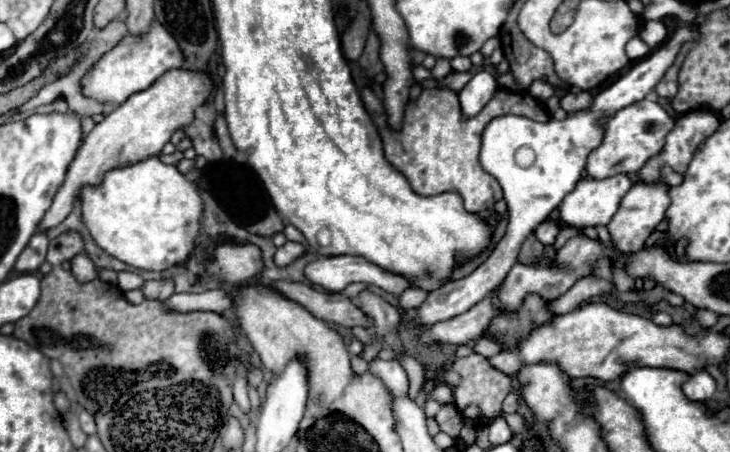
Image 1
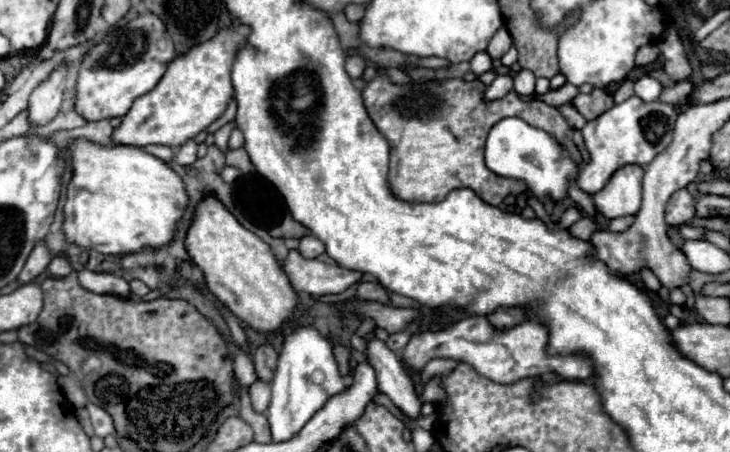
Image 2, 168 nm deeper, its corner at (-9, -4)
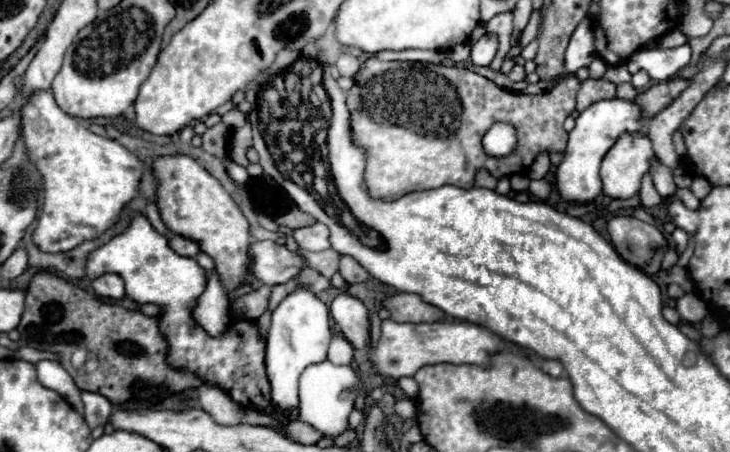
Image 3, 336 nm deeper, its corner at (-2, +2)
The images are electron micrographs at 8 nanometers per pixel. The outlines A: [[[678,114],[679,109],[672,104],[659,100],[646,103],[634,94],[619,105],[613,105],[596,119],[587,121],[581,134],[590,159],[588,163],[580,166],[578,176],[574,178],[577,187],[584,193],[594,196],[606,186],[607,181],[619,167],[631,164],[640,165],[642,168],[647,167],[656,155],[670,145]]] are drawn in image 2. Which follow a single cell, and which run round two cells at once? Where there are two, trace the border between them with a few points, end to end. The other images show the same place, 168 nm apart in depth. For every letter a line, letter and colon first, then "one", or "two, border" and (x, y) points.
A: one

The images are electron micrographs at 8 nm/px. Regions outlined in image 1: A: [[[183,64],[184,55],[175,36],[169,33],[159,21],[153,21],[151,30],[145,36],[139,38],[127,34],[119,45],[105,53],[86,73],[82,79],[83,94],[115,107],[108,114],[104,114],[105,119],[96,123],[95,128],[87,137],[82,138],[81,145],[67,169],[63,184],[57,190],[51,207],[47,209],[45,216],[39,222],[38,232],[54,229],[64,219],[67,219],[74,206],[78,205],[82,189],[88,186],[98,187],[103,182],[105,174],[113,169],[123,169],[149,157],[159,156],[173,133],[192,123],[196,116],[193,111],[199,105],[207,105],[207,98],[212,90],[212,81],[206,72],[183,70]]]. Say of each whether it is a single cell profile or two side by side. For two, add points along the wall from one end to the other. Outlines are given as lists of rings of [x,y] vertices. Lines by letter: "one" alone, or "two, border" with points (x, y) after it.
A: two, border (181, 68), (172, 68), (163, 73), (147, 88), (134, 92), (115, 106)

